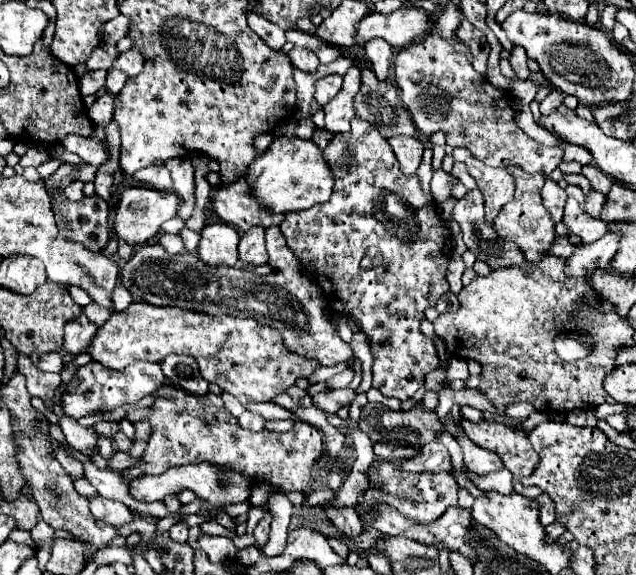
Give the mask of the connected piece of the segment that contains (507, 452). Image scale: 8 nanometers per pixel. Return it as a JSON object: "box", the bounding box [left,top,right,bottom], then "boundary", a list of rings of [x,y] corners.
{"box":[461,421,539,489],"boundary":[[[461,421],[465,435],[479,447],[485,449],[493,449],[503,457],[505,467],[513,473],[513,489],[523,489],[523,485],[519,483],[521,477],[527,477],[533,473],[533,469],[539,463],[539,457],[527,437],[525,431],[501,425],[501,423],[493,423],[493,421]]]}

